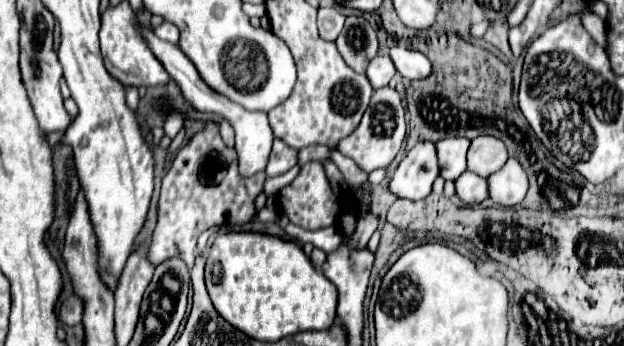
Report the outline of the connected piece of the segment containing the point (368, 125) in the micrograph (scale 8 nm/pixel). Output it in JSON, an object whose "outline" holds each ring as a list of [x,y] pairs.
{"outline":[[[385,86],[373,92],[371,104],[365,110],[359,126],[347,138],[343,138],[341,144],[337,144],[337,150],[345,156],[351,156],[363,172],[373,172],[377,168],[387,168],[393,162],[403,144],[403,138],[405,138],[405,116],[401,98],[397,90]]]}

